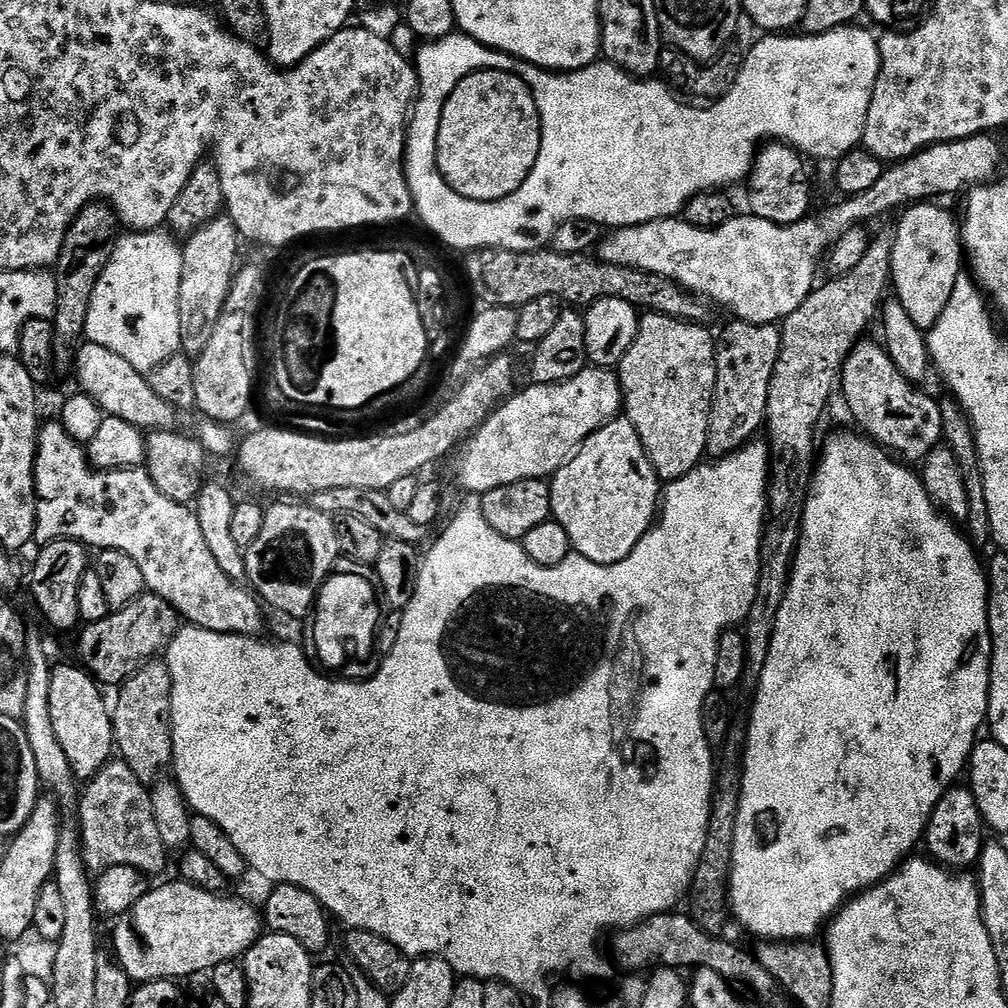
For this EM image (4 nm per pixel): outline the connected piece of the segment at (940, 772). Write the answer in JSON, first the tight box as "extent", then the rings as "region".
{"extent":[730,431,992,942],"region":[[[852,431],[852,432],[840,432],[840,433],[838,433],[838,434],[837,434],[837,436],[832,436],[832,437],[830,437],[830,438],[829,438],[829,440],[828,440],[828,445],[826,445],[826,446],[825,446],[825,448],[824,448],[824,445],[823,445],[823,448],[822,448],[822,451],[821,451],[821,452],[820,452],[820,453],[819,453],[819,456],[818,456],[818,463],[817,463],[817,464],[816,464],[816,465],[815,465],[815,468],[814,468],[814,479],[813,479],[813,481],[812,481],[812,483],[811,483],[811,485],[810,485],[810,487],[809,487],[809,489],[808,489],[808,498],[807,498],[807,500],[805,500],[805,501],[804,501],[804,519],[803,519],[803,521],[802,521],[802,535],[801,535],[801,537],[800,537],[800,542],[799,542],[799,544],[797,544],[797,545],[796,545],[796,559],[795,559],[795,561],[794,561],[794,563],[793,563],[793,565],[792,565],[792,577],[791,577],[791,578],[790,578],[790,586],[789,586],[789,587],[788,587],[788,589],[787,589],[787,590],[786,590],[786,599],[785,599],[785,600],[783,600],[783,602],[782,602],[782,610],[778,610],[778,622],[774,622],[774,638],[773,638],[773,639],[772,639],[772,641],[771,641],[771,642],[770,642],[770,654],[766,654],[766,666],[765,666],[765,667],[764,667],[764,669],[763,669],[763,670],[762,670],[762,678],[761,678],[761,679],[760,679],[760,682],[759,682],[759,684],[757,684],[757,685],[755,685],[755,688],[754,688],[754,692],[756,692],[756,701],[754,701],[754,702],[753,702],[753,704],[752,704],[752,725],[750,725],[750,726],[749,726],[749,728],[746,728],[746,747],[745,747],[745,748],[744,748],[744,749],[743,749],[743,752],[742,752],[742,761],[743,761],[743,760],[744,760],[744,764],[743,764],[743,763],[742,763],[742,779],[741,779],[741,781],[740,781],[740,795],[741,795],[741,797],[740,797],[740,805],[739,805],[739,806],[738,806],[738,814],[737,814],[737,815],[736,815],[736,830],[735,830],[735,842],[734,842],[734,843],[733,843],[733,844],[732,844],[732,874],[731,874],[731,877],[730,877],[730,912],[731,912],[731,915],[732,915],[732,916],[733,916],[733,917],[734,917],[734,920],[735,920],[735,923],[736,923],[736,920],[737,920],[737,922],[738,922],[738,923],[740,923],[740,924],[741,924],[741,926],[742,926],[742,927],[744,927],[744,928],[745,928],[745,930],[746,930],[746,931],[748,931],[748,932],[753,932],[753,934],[754,934],[754,935],[756,935],[756,936],[761,936],[761,937],[760,937],[760,938],[759,938],[759,939],[760,939],[760,940],[761,940],[761,941],[764,941],[764,942],[808,942],[808,941],[811,941],[811,940],[812,940],[812,939],[813,939],[813,938],[816,938],[816,937],[819,937],[819,936],[816,936],[816,935],[818,935],[818,934],[819,934],[819,932],[820,932],[820,935],[821,935],[821,933],[823,933],[823,932],[824,932],[824,931],[825,931],[825,928],[826,928],[826,925],[827,925],[827,924],[828,924],[828,923],[829,923],[829,921],[831,921],[831,920],[832,920],[832,919],[833,919],[833,917],[835,917],[835,916],[836,916],[836,915],[837,915],[837,913],[839,913],[839,912],[840,912],[840,910],[841,910],[841,909],[842,909],[842,908],[844,908],[844,906],[845,906],[845,905],[846,905],[846,904],[848,904],[848,902],[849,902],[849,901],[850,901],[850,900],[852,900],[852,899],[853,899],[853,897],[855,897],[855,896],[856,896],[856,895],[857,895],[857,894],[859,894],[859,893],[862,893],[862,892],[866,892],[866,891],[868,891],[868,889],[870,889],[870,888],[874,888],[874,887],[876,887],[876,885],[877,885],[877,884],[880,884],[880,883],[882,883],[882,882],[883,882],[883,881],[884,881],[884,880],[885,880],[885,879],[887,879],[887,877],[888,877],[888,876],[890,876],[890,875],[892,875],[892,873],[893,873],[893,872],[895,872],[895,871],[896,871],[896,869],[897,869],[897,868],[899,868],[899,867],[900,867],[900,865],[901,865],[901,864],[903,864],[903,863],[904,863],[904,861],[905,861],[905,860],[907,860],[907,859],[909,859],[909,857],[911,857],[911,856],[912,856],[912,855],[913,855],[913,853],[915,853],[915,852],[912,852],[912,851],[914,851],[914,850],[915,850],[915,848],[916,848],[916,843],[917,843],[917,844],[918,844],[918,845],[919,845],[919,844],[920,844],[920,843],[921,843],[921,841],[923,841],[923,839],[924,839],[924,833],[925,833],[925,832],[927,832],[927,830],[928,830],[928,819],[930,819],[930,818],[931,818],[931,817],[932,817],[932,815],[933,815],[933,814],[934,814],[934,806],[938,806],[938,802],[939,802],[939,801],[940,801],[940,799],[942,799],[942,798],[943,798],[943,797],[944,797],[944,796],[945,796],[945,795],[946,795],[946,793],[948,793],[948,790],[949,790],[949,788],[951,788],[951,787],[953,787],[953,785],[955,785],[955,784],[956,784],[956,783],[957,783],[957,781],[959,781],[959,780],[956,780],[956,779],[958,779],[958,778],[959,778],[959,776],[960,776],[960,771],[962,771],[962,770],[963,770],[963,768],[964,768],[964,771],[965,771],[965,769],[967,769],[967,768],[968,768],[968,767],[969,767],[969,764],[970,764],[970,761],[971,761],[971,759],[972,759],[972,749],[973,749],[973,748],[975,748],[975,747],[976,747],[976,745],[977,745],[977,743],[978,743],[978,737],[979,737],[979,736],[980,736],[980,735],[981,735],[981,733],[980,733],[980,734],[979,734],[979,732],[980,732],[980,727],[981,727],[981,728],[982,728],[982,729],[983,729],[983,728],[984,728],[984,727],[985,727],[985,724],[986,724],[986,721],[987,721],[987,718],[988,718],[988,695],[989,695],[989,694],[990,694],[990,666],[991,666],[991,665],[992,665],[992,639],[991,639],[991,638],[990,638],[990,626],[989,626],[989,625],[988,625],[988,573],[987,573],[987,571],[986,571],[986,564],[985,564],[985,561],[984,561],[984,560],[983,560],[983,559],[982,559],[982,560],[981,560],[981,561],[980,561],[980,556],[979,556],[979,554],[978,554],[978,553],[976,553],[976,552],[975,552],[975,550],[976,550],[976,551],[977,551],[977,549],[976,549],[976,548],[975,548],[975,547],[974,547],[974,544],[973,544],[973,541],[972,541],[972,540],[971,540],[971,539],[969,539],[969,537],[968,537],[968,536],[967,536],[967,535],[965,535],[965,533],[964,533],[964,532],[963,532],[963,531],[962,531],[962,528],[961,528],[961,525],[960,525],[960,524],[959,524],[959,523],[957,523],[957,521],[955,521],[955,520],[953,520],[953,519],[952,519],[952,517],[950,517],[950,516],[946,516],[946,515],[944,515],[944,513],[943,513],[943,512],[941,512],[941,511],[940,511],[940,509],[939,509],[939,508],[937,508],[937,506],[936,506],[936,504],[935,504],[935,503],[934,503],[934,502],[933,502],[933,501],[932,501],[932,498],[931,498],[931,496],[930,496],[930,494],[929,494],[929,493],[928,493],[928,490],[927,490],[927,488],[926,488],[926,486],[925,486],[925,485],[924,485],[924,482],[923,482],[923,479],[922,479],[922,476],[921,476],[921,473],[920,473],[920,472],[919,472],[919,471],[916,471],[916,470],[913,470],[913,469],[912,469],[912,468],[911,468],[911,467],[909,467],[909,465],[908,465],[908,464],[907,464],[907,463],[904,463],[904,462],[901,462],[901,461],[900,461],[900,460],[899,460],[899,459],[896,459],[896,458],[893,458],[893,457],[892,457],[892,456],[891,456],[891,455],[889,455],[889,453],[888,453],[888,452],[887,452],[887,451],[885,451],[885,449],[883,449],[883,448],[881,448],[881,447],[880,447],[880,445],[878,445],[878,444],[874,444],[874,443],[872,443],[872,441],[871,441],[871,440],[869,440],[869,439],[868,439],[868,437],[867,437],[867,436],[865,436],[865,435],[863,435],[863,434],[857,434],[857,433],[856,433],[856,432],[855,432],[855,431]]]}

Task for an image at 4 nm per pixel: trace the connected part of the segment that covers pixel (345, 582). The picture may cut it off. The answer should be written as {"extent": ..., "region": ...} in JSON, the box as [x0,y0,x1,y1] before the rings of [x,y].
{"extent":[312,572,382,669],"region":[[[336,572],[324,581],[312,614],[312,638],[319,658],[317,661],[325,669],[342,667],[348,660],[346,654],[358,660],[372,654],[382,618],[378,606],[380,602],[375,585],[360,574]]]}

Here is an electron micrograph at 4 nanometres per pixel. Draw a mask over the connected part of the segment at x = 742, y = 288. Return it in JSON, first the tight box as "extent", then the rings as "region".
{"extent":[598,134,1000,325],"region":[[[981,134],[945,144],[931,144],[929,148],[923,148],[913,156],[885,167],[882,178],[878,178],[878,183],[871,190],[841,199],[841,204],[832,204],[825,212],[813,211],[796,224],[778,225],[753,214],[733,215],[732,219],[717,228],[695,228],[683,218],[655,220],[629,228],[611,229],[598,245],[598,256],[614,266],[630,266],[634,270],[662,274],[683,286],[687,292],[694,292],[713,305],[716,303],[729,308],[735,319],[751,324],[779,325],[787,316],[794,314],[802,302],[806,302],[817,283],[816,267],[819,264],[821,267],[826,253],[834,246],[834,242],[838,242],[838,238],[842,238],[842,234],[846,234],[846,230],[867,225],[867,220],[876,220],[887,212],[895,213],[905,206],[932,202],[940,198],[936,196],[956,196],[969,186],[995,181],[998,176],[996,171],[1000,168],[1000,144],[996,138],[992,134]]]}

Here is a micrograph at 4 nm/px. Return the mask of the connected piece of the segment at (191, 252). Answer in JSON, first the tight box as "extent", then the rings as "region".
{"extent":[178,214,242,358],"region":[[[221,214],[215,216],[206,226],[194,230],[191,236],[183,241],[181,289],[178,297],[179,321],[181,323],[181,344],[183,355],[189,358],[199,356],[214,334],[214,326],[222,314],[228,292],[232,288],[232,277],[238,271],[236,259],[240,256],[242,237],[234,222]]]}

